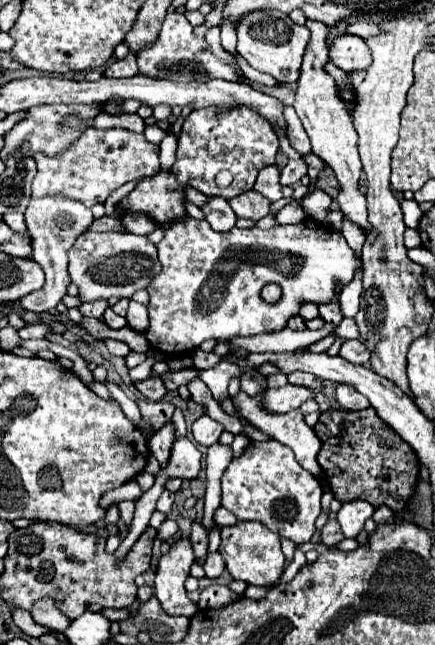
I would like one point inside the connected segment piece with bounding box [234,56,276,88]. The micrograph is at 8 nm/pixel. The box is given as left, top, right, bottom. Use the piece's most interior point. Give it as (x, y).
(253, 75)

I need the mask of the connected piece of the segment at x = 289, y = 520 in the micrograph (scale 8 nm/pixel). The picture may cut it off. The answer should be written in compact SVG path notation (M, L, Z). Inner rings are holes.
M278 440L250 442L242 456L234 458L222 476L222 506L238 520L258 520L282 538L294 544L304 544L314 534L322 498L320 482L302 466L298 466L294 452Z

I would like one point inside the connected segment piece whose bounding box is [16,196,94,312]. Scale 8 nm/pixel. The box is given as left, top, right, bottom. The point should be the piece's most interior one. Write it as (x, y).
(54, 222)

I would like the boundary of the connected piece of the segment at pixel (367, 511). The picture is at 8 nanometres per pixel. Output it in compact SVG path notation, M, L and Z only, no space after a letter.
M354 500L342 504L338 510L338 522L342 526L342 532L346 538L356 538L364 530L364 522L372 518L374 506L370 506L364 500Z

